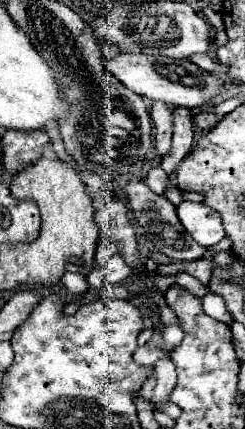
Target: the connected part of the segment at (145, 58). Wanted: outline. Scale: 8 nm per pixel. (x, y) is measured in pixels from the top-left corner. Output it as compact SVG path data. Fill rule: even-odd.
M117 53L115 57L105 61L105 67L117 81L121 81L127 89L135 91L137 95L151 99L151 101L165 101L169 105L183 105L189 109L219 99L223 95L223 89L227 89L227 85L223 81L219 81L211 73L199 69L191 61L171 59L171 57L163 57L163 55Z

